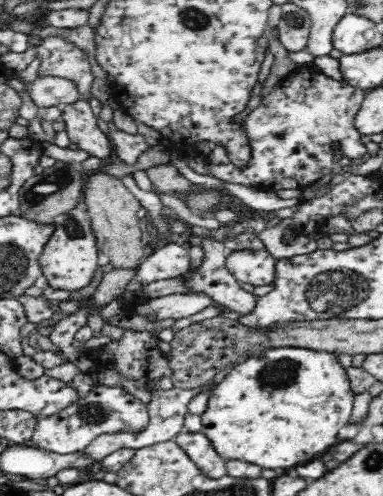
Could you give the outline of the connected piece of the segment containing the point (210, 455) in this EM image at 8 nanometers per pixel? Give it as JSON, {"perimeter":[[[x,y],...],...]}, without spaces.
{"perimeter":[[[180,432],[174,440],[206,477],[220,479],[227,474],[226,460],[218,455],[210,440],[202,432]]]}

